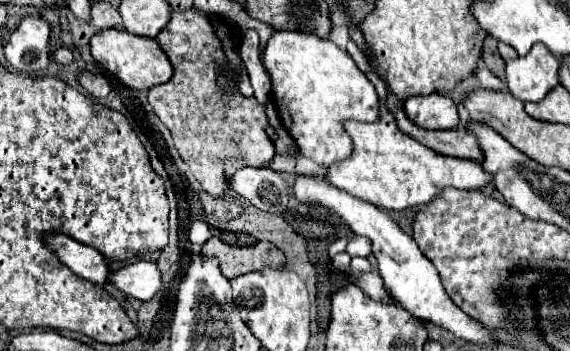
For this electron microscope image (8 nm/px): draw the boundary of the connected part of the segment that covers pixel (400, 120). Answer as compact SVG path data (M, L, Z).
M387 91L385 103L387 103L389 113L395 117L397 127L409 137L413 137L415 141L419 141L421 145L427 145L429 149L443 153L443 155L451 155L451 157L465 157L465 159L475 159L475 161L483 159L477 139L471 133L467 133L463 127L447 129L447 131L421 129L413 121L407 119L403 111L403 103L399 103L399 97L395 97L391 91Z

